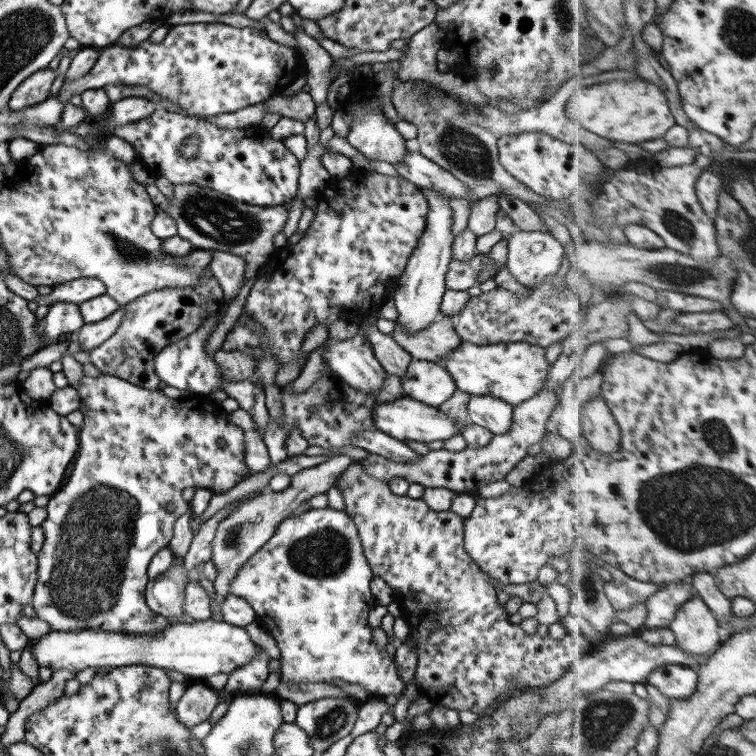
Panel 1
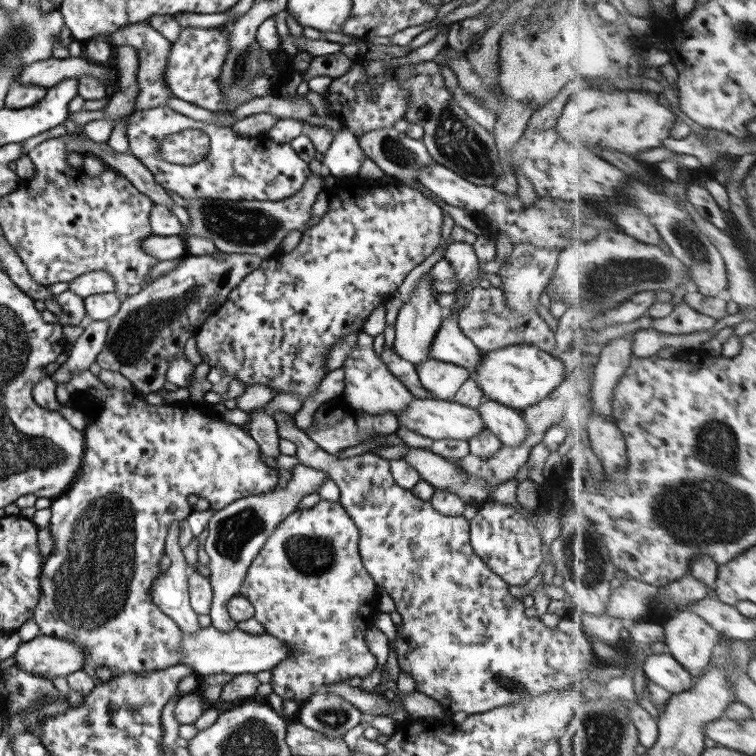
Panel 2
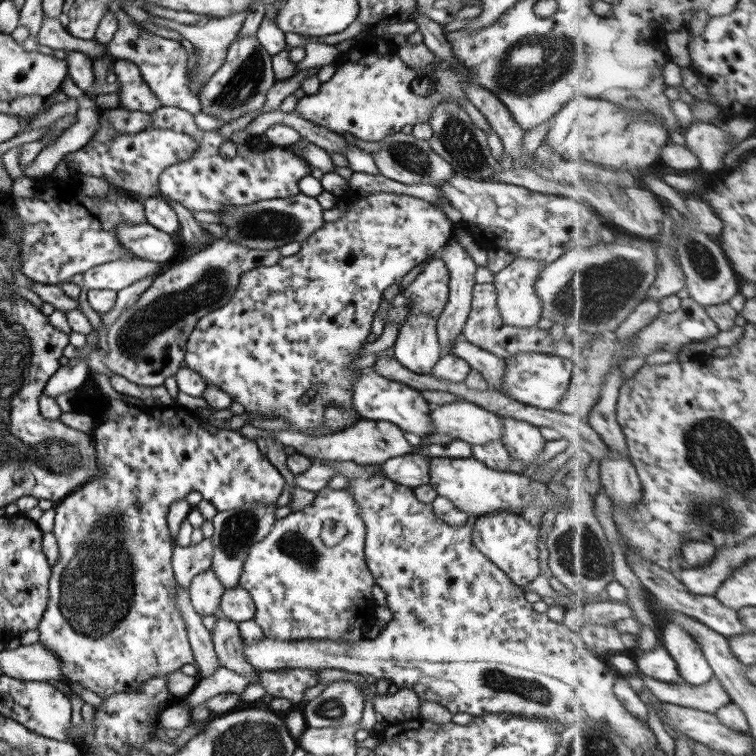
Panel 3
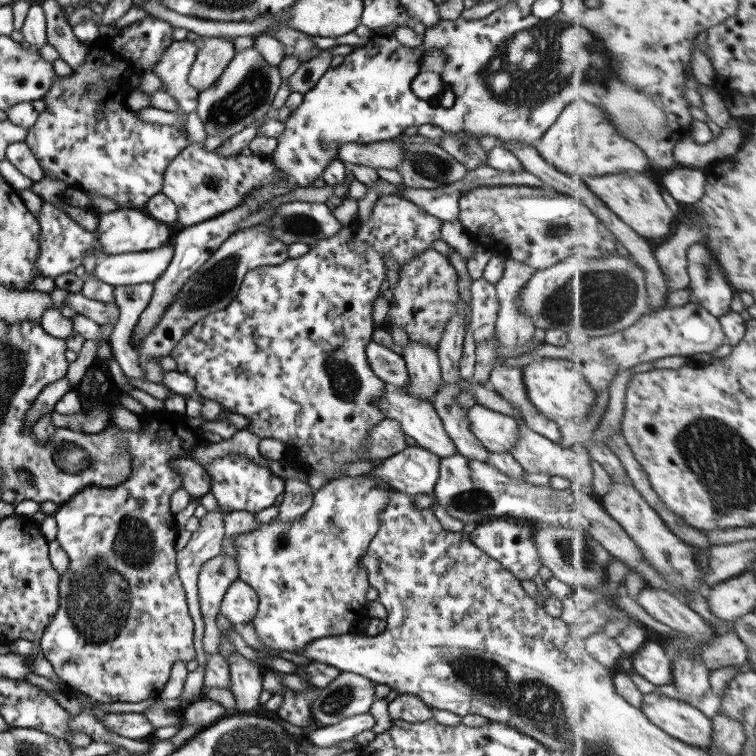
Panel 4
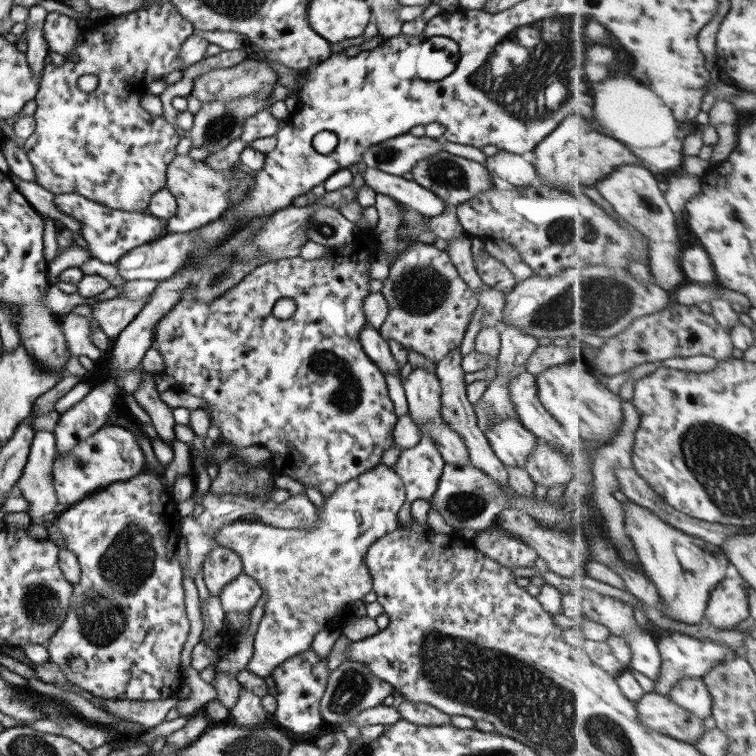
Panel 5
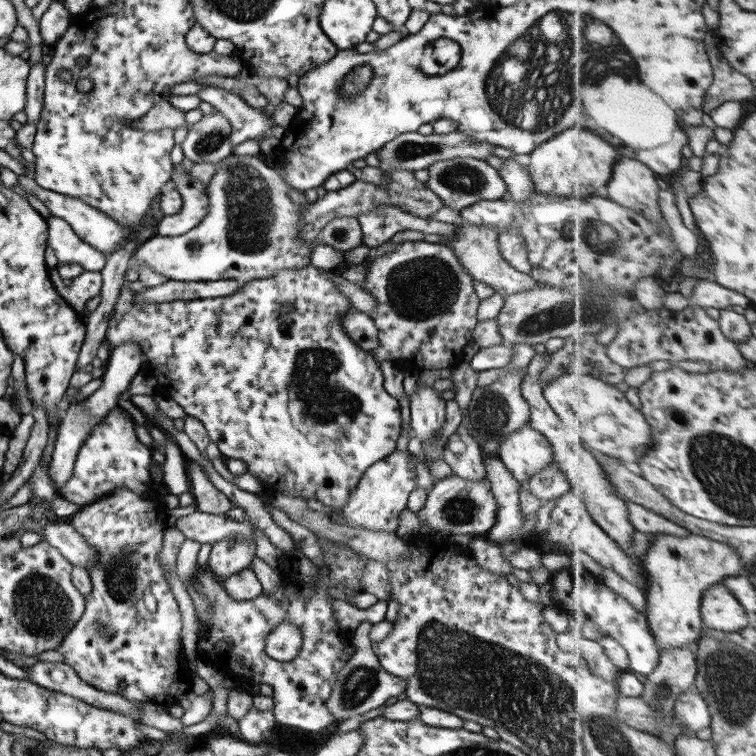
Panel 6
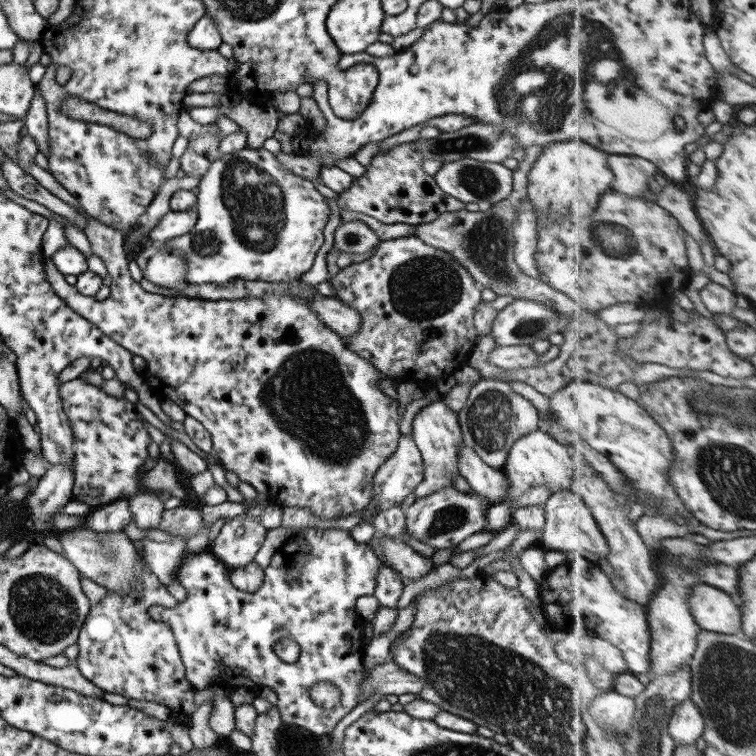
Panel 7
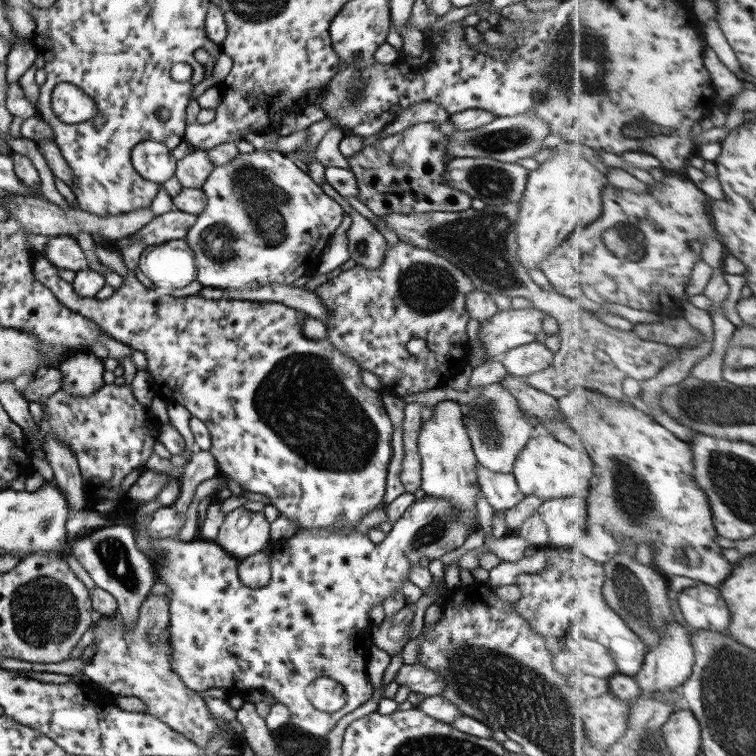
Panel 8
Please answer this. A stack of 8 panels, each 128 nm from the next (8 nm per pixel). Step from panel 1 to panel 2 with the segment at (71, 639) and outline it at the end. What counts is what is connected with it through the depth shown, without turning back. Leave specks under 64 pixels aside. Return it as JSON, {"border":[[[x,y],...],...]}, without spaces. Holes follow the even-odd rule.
{"border":[[[200,628],[198,633],[188,634],[183,632],[183,665],[189,666],[194,674],[203,678],[209,674],[244,674],[251,672],[257,674],[264,670],[272,670],[276,665],[281,664],[283,660],[289,658],[291,648],[278,640],[271,634],[252,635],[240,631],[236,628],[234,631],[222,632],[209,628]],[[38,635],[29,641],[24,640],[20,643],[19,649],[13,654],[15,665],[24,672],[41,676],[42,678],[52,679],[56,676],[66,677],[76,670],[81,670],[83,667],[83,648],[68,642],[60,640],[54,636]]]}

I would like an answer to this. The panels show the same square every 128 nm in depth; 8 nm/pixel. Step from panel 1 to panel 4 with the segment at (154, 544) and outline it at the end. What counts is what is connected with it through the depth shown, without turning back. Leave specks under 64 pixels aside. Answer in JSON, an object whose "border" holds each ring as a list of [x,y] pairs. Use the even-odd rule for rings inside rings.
{"border":[[[165,408],[156,414],[152,414],[147,417],[143,416],[141,429],[138,432],[130,432],[129,430],[121,429],[121,435],[123,436],[123,439],[127,442],[127,445],[129,446],[128,450],[131,456],[130,477],[128,477],[126,481],[120,482],[120,485],[116,485],[116,487],[86,488],[84,491],[72,497],[72,499],[70,499],[69,502],[66,502],[64,505],[60,505],[58,510],[52,515],[54,516],[54,519],[57,521],[56,541],[58,542],[58,544],[60,544],[60,547],[66,552],[70,560],[70,566],[68,567],[68,570],[65,572],[65,574],[61,574],[61,579],[59,582],[58,611],[56,611],[56,615],[54,615],[54,619],[52,619],[52,623],[50,623],[50,625],[46,627],[46,631],[44,631],[42,638],[38,641],[38,643],[40,644],[41,652],[42,654],[44,654],[44,658],[46,658],[48,662],[51,662],[55,670],[55,673],[57,674],[60,680],[62,680],[66,685],[80,690],[82,693],[86,694],[94,701],[98,701],[101,703],[108,703],[108,704],[111,702],[142,702],[142,700],[150,700],[150,698],[156,699],[160,697],[162,689],[165,687],[165,684],[168,682],[168,680],[170,680],[172,665],[175,662],[178,662],[178,660],[183,660],[184,662],[188,662],[189,660],[194,659],[196,656],[196,651],[194,650],[194,643],[192,643],[192,636],[194,634],[195,624],[193,623],[193,620],[189,614],[189,610],[188,610],[189,606],[187,603],[187,596],[186,596],[187,592],[185,591],[185,588],[182,586],[180,577],[178,576],[177,565],[176,565],[177,551],[174,544],[176,543],[178,527],[176,526],[175,523],[175,515],[173,515],[170,510],[170,499],[172,498],[172,494],[174,494],[174,492],[176,492],[178,488],[182,488],[183,482],[180,476],[178,475],[178,473],[172,470],[170,464],[171,462],[174,462],[175,460],[181,458],[187,458],[196,461],[196,459],[192,457],[192,453],[199,445],[201,445],[201,443],[206,443],[206,440],[200,434],[197,434],[196,427],[191,428],[191,426],[188,424],[187,417],[186,415],[184,415],[184,413],[171,413],[170,411],[167,411]],[[245,454],[227,455],[214,459],[212,463],[204,465],[211,479],[210,492],[214,495],[220,508],[226,512],[248,511],[259,513],[274,505],[276,498],[285,490],[285,480],[274,475],[266,467],[251,461]]]}

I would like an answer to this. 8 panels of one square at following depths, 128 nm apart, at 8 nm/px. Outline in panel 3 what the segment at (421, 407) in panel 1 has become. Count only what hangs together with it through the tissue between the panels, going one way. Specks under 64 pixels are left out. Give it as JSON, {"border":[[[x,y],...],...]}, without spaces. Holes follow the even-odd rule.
{"border":[[[460,400],[450,404],[430,403],[430,408],[435,436],[449,434],[472,445],[502,438],[503,418],[477,404]]]}

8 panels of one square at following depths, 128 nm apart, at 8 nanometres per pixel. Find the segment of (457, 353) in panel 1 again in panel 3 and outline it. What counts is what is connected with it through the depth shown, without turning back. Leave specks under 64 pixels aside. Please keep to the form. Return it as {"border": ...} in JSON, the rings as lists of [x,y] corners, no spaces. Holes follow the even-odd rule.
{"border":[[[521,352],[510,358],[504,358],[507,371],[503,378],[503,388],[500,392],[510,398],[536,408],[555,410],[561,403],[562,397],[569,389],[569,382],[573,374],[574,363],[571,359],[562,358],[554,354],[540,354],[536,352]]]}

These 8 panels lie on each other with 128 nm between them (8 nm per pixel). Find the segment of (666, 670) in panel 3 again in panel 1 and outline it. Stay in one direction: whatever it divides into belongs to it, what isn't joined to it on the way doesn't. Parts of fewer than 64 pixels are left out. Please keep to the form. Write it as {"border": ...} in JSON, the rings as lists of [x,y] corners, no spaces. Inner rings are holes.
{"border":[[[681,664],[658,667],[648,682],[674,699],[690,698],[698,690],[700,671]]]}

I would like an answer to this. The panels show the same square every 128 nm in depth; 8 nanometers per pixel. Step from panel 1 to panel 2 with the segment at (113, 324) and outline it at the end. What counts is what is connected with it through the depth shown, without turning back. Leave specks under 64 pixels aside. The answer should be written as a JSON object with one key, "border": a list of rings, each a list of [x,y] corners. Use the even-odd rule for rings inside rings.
{"border":[[[110,319],[98,320],[84,328],[82,335],[72,344],[66,362],[58,368],[52,368],[50,377],[57,385],[69,385],[74,374],[84,372],[97,359],[106,344],[106,335],[110,324]]]}

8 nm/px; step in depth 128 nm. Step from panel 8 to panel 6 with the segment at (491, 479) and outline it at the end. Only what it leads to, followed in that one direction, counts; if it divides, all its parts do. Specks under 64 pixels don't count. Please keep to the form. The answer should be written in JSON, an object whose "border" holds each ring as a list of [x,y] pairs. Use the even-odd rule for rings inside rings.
{"border":[[[455,433],[450,437],[444,448],[443,460],[455,476],[468,481],[486,480],[483,452],[472,436]]]}

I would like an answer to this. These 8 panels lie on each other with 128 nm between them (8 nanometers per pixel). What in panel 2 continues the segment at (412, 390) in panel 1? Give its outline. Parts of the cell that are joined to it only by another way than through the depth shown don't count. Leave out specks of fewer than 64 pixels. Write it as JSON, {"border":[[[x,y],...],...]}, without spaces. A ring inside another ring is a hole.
{"border":[[[430,358],[416,364],[415,370],[422,386],[433,394],[433,398],[444,400],[450,400],[470,376],[467,368]]]}

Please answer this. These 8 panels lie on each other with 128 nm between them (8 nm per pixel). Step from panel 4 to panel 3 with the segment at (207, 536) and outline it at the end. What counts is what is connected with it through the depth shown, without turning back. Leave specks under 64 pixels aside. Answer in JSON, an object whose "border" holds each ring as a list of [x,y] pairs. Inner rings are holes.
{"border":[[[212,537],[204,538],[196,546],[175,545],[171,565],[177,584],[185,590],[189,590],[192,579],[211,567],[212,557],[214,557]]]}

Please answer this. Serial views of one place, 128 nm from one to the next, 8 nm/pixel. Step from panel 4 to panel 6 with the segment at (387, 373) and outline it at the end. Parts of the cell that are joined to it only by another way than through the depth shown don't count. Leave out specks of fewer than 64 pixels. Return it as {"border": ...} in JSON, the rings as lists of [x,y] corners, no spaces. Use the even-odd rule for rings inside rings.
{"border":[[[350,307],[341,320],[348,336],[365,351],[378,348],[378,329],[374,321],[363,312]]]}

